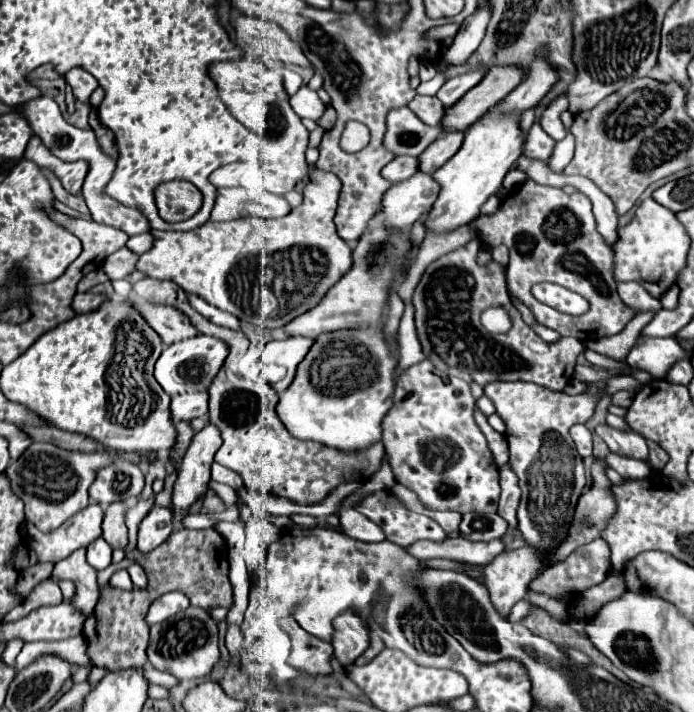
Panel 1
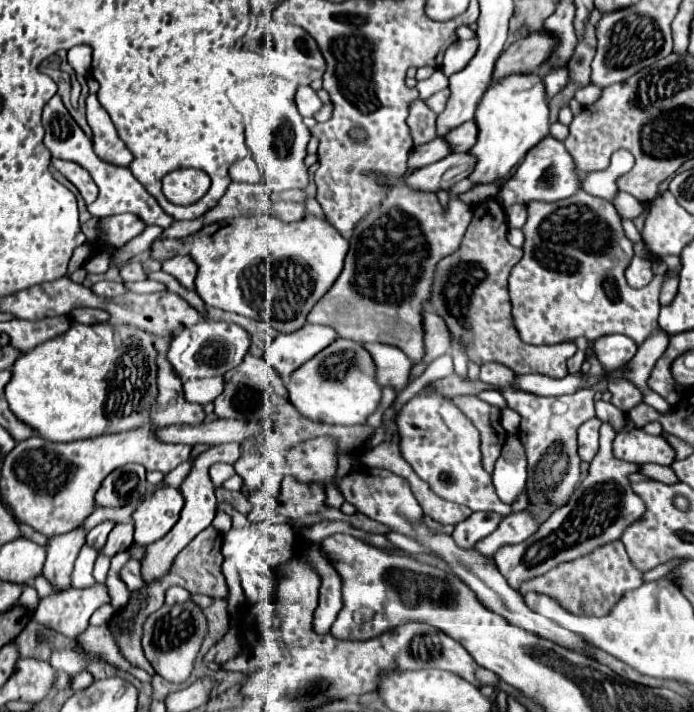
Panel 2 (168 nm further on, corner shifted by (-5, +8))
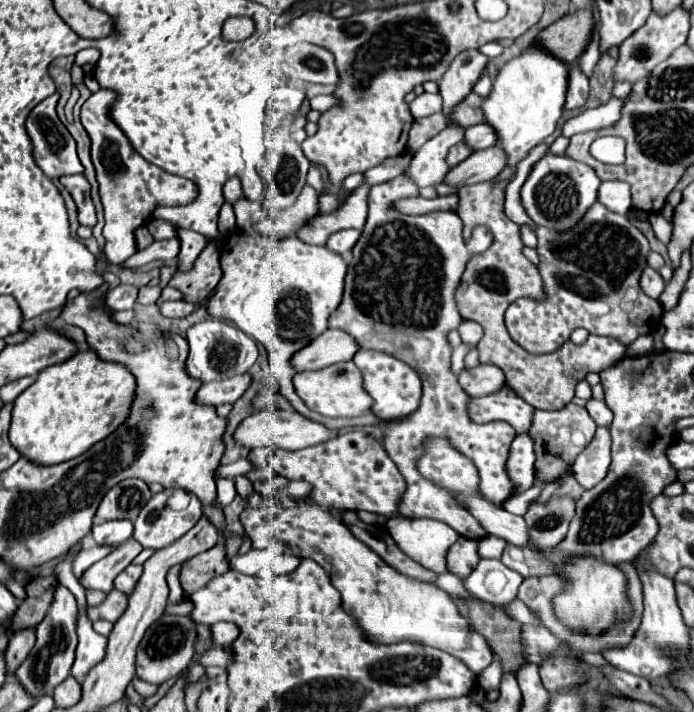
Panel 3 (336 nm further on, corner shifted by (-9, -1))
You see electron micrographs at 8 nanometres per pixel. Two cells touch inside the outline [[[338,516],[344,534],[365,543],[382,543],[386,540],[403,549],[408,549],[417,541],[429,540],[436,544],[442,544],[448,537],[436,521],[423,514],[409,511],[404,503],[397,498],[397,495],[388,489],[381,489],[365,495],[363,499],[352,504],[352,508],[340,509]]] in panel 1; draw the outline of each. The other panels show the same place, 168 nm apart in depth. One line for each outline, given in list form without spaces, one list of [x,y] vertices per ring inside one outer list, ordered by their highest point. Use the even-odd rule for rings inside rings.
[[[381,489],[365,495],[363,499],[352,504],[361,515],[365,515],[369,521],[379,525],[386,535],[386,541],[399,545],[403,549],[408,549],[410,545],[416,544],[417,541],[429,540],[436,544],[442,544],[447,538],[447,533],[439,526],[436,521],[423,514],[417,514],[409,511],[392,490]]]
[[[340,509],[338,516],[340,527],[348,537],[365,543],[382,543],[386,540],[386,535],[381,527],[369,521],[365,515],[361,515],[356,509]]]

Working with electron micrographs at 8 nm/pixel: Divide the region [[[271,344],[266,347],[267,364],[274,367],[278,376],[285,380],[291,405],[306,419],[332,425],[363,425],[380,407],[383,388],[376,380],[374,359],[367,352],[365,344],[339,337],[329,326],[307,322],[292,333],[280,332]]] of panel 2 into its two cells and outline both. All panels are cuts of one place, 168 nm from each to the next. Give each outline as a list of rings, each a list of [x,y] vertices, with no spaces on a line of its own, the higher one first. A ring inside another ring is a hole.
[[[305,323],[292,333],[282,333],[274,337],[272,345],[266,347],[267,364],[270,364],[280,378],[287,378],[301,368],[327,345],[333,344],[337,333],[326,325]]]
[[[339,336],[284,380],[291,405],[303,417],[318,423],[366,424],[368,417],[380,407],[382,399],[383,388],[376,380],[374,359],[365,344]]]

